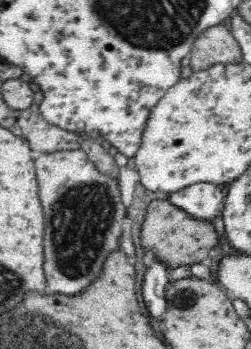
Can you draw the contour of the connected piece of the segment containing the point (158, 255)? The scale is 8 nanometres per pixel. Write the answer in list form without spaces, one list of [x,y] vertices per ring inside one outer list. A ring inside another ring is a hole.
[[[169,199],[152,200],[147,206],[141,226],[141,245],[144,251],[152,249],[154,258],[162,260],[168,269],[180,265],[200,263],[212,256],[218,246],[218,233],[210,220],[196,219],[182,208],[176,207]]]

